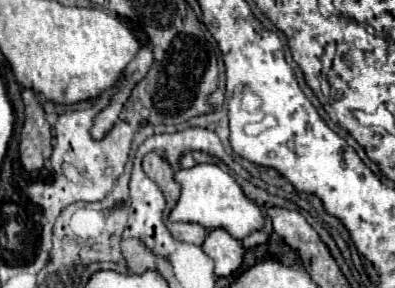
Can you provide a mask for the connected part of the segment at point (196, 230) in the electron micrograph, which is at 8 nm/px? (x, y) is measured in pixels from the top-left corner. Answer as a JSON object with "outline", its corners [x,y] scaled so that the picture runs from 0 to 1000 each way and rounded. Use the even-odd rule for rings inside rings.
{"outline":[[[430,774],[430,809],[441,809],[451,837],[476,837],[491,851],[511,851],[522,823],[522,795],[501,774]]]}

